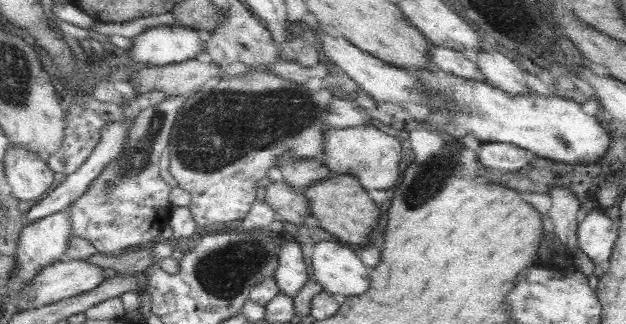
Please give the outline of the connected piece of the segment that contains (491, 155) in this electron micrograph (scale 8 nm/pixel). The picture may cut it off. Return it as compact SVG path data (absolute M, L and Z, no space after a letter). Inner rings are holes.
M483 144L477 162L483 168L497 168L501 172L517 172L527 164L525 150L511 144Z

